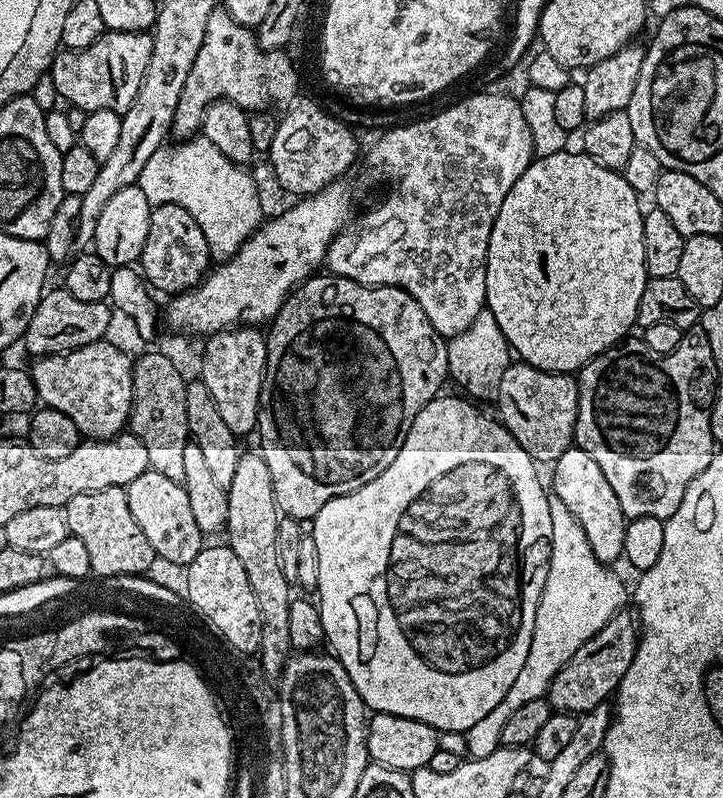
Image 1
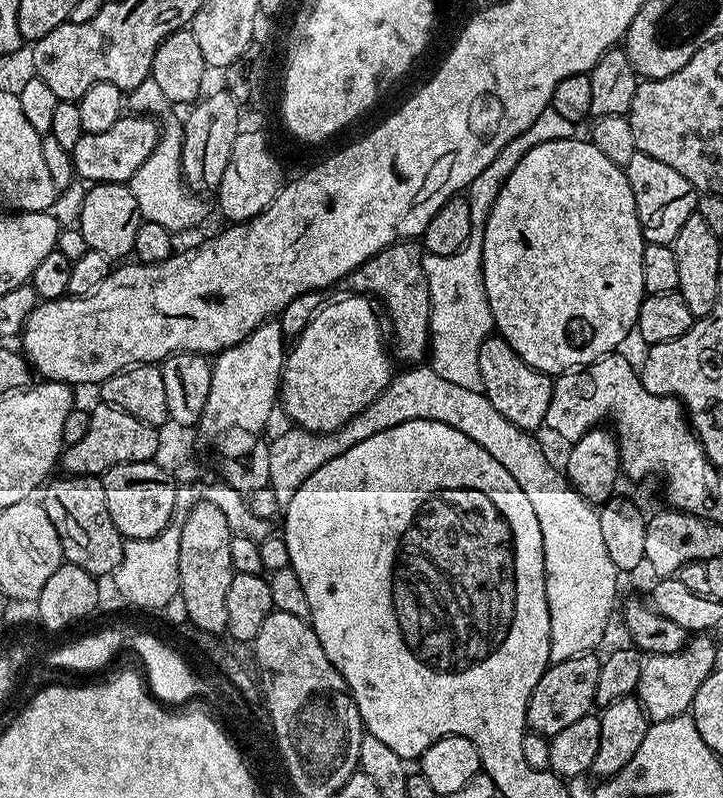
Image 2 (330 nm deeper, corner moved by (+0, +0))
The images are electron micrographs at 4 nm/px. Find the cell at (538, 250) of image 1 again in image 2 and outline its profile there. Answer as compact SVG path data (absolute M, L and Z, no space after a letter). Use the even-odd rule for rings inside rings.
M573 138L571 140L559 140L558 142L542 142L542 146L534 146L534 150L530 150L530 154L526 154L526 158L522 158L522 162L518 162L518 166L514 166L514 174L510 174L510 178L506 178L506 182L502 186L502 190L498 194L494 206L490 210L488 221L484 227L484 241L482 242L484 285L486 286L488 305L492 311L492 323L495 331L518 354L518 358L522 358L522 362L526 362L534 370L543 372L553 378L559 376L562 372L582 368L586 364L593 364L595 360L600 360L603 356L615 353L617 349L619 349L616 347L618 347L628 335L633 335L636 327L636 319L638 318L638 310L642 306L646 295L644 287L642 286L642 250L644 249L646 241L640 229L640 223L638 222L638 210L634 206L634 190L630 190L627 171L625 171L621 165L610 162L610 158L606 158L606 154L602 154L602 150L598 150L598 146L594 146L591 139L580 139L581 138Z

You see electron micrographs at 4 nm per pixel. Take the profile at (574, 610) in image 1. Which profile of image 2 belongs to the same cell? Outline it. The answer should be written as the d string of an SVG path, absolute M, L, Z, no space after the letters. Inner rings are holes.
M408 366L403 370L397 371L393 375L392 381L350 422L346 422L336 432L308 432L304 428L295 426L289 427L289 432L284 432L281 436L273 438L267 445L270 458L269 482L267 487L272 492L274 499L280 506L287 506L290 498L326 462L338 458L350 446L378 434L382 430L390 430L402 422L411 420L429 420L430 422L442 422L446 426L454 426L454 430L462 430L466 438L478 442L490 458L494 458L502 466L506 466L510 478L522 486L522 494L526 494L530 506L534 506L534 514L538 517L538 526L542 526L542 546L544 547L544 577L546 578L546 598L548 599L548 609L550 610L550 658L549 664L566 662L566 658L582 656L596 650L600 644L600 639L604 636L604 631L608 628L608 619L612 616L612 607L616 604L616 579L618 573L614 562L610 562L610 553L606 550L606 545L602 539L602 522L600 513L588 501L574 491L572 485L568 483L567 475L560 472L548 461L546 453L540 449L540 444L535 440L535 435L529 434L525 429L514 426L494 406L489 402L483 392L465 390L463 386L457 386L454 382L449 382L447 378L442 378L434 374L430 366Z

